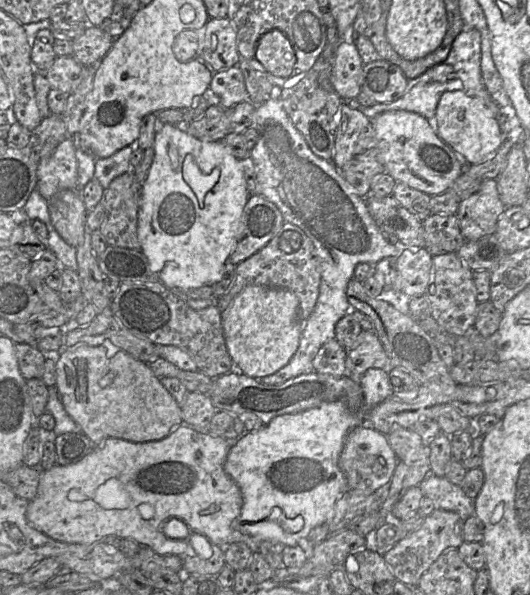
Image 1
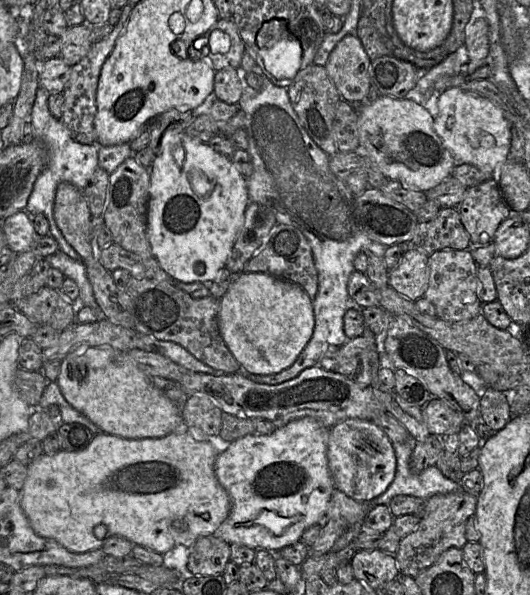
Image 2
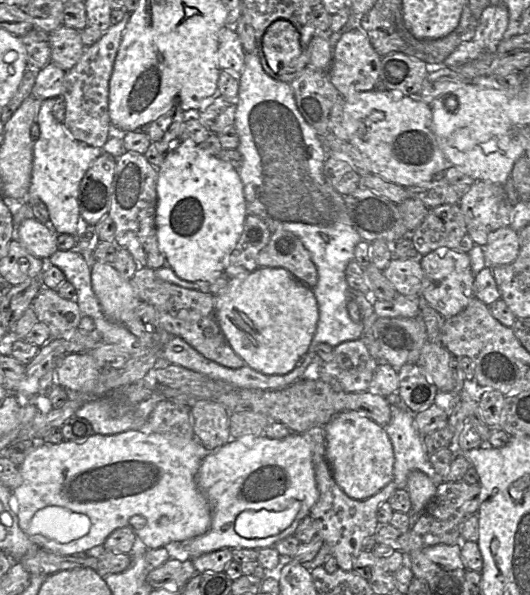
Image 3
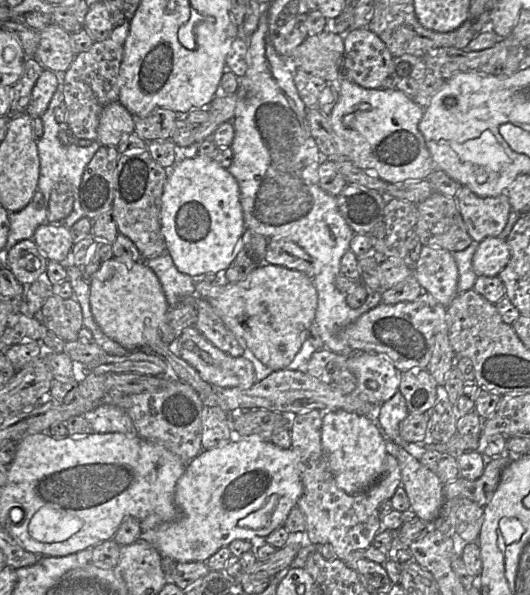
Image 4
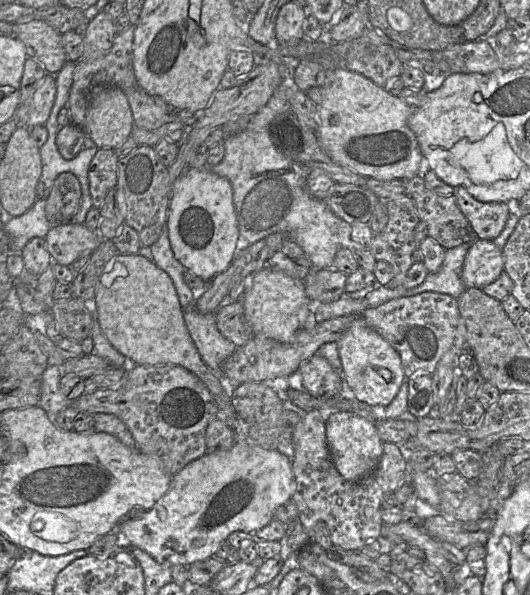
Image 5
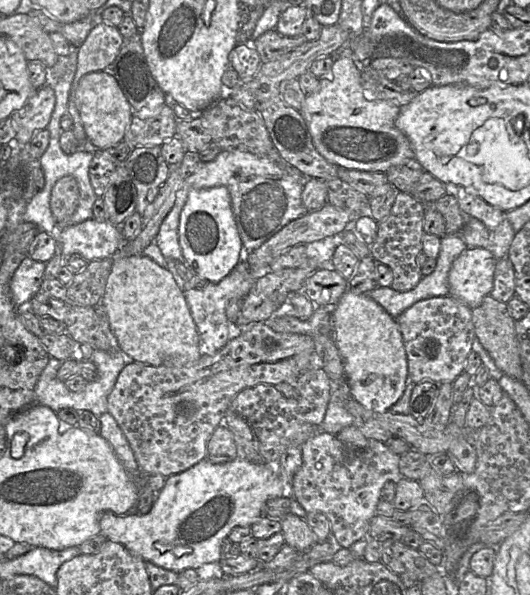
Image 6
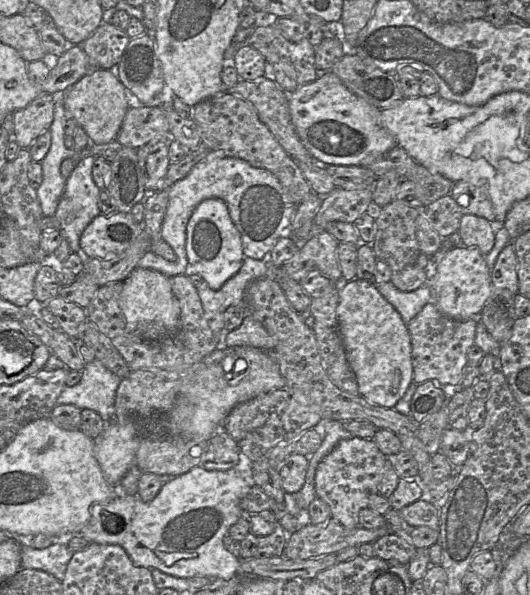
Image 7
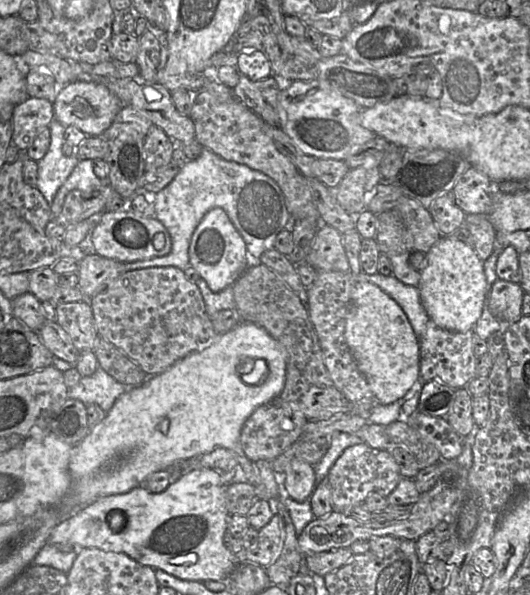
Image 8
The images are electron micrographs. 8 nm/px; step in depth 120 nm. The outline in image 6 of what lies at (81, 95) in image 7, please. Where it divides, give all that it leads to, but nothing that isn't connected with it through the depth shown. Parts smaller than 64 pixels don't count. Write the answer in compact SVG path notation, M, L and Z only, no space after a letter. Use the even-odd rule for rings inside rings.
M97 71L84 75L76 89L75 104L88 140L99 150L107 149L123 141L133 116L133 110L111 73Z

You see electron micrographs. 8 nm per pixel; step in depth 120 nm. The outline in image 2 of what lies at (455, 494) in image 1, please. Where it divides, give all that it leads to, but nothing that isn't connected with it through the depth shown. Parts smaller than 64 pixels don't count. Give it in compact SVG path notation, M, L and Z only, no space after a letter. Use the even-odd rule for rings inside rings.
M412 440L404 443L392 443L392 446L396 455L396 472L394 479L384 493L370 502L362 502L369 505L369 511L377 505L388 506L390 501L399 495L413 496L420 501L426 501L436 494L448 494L462 490L459 483L446 478L436 466L428 467L420 473L413 473L409 465L413 451Z

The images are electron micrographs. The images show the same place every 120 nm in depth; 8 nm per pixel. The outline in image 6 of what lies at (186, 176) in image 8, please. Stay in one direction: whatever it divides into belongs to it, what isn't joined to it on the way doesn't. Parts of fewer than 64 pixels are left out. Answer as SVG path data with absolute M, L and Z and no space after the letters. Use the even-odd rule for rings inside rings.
M239 149L222 150L210 162L202 162L197 170L186 177L176 193L171 211L164 218L155 241L148 245L142 255L154 260L159 266L171 272L177 286L184 291L185 280L175 267L168 267L165 259L176 259L185 264L178 240L181 211L191 190L225 186L231 198L231 208L242 241L239 262L246 261L247 254L258 249L265 241L281 230L289 222L307 214L301 193L305 177L288 163L276 163L268 157L258 156Z

